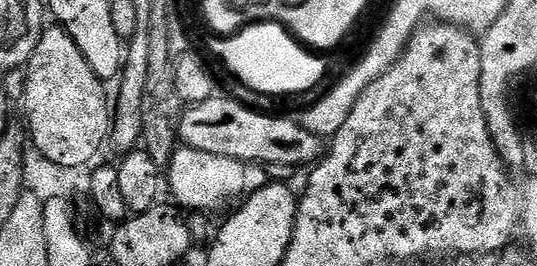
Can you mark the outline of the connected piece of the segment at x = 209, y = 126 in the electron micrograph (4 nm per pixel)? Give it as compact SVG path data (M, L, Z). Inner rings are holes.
M212 98L192 104L182 113L179 119L177 136L186 147L195 151L203 151L211 154L215 158L229 160L248 160L246 163L251 166L270 166L276 164L279 168L299 168L302 164L311 166L322 157L325 151L325 144L318 136L314 136L309 130L305 130L302 123L291 120L278 120L275 116L262 116L259 112L254 112L251 108L246 108L243 104L238 104L235 100L218 100Z

